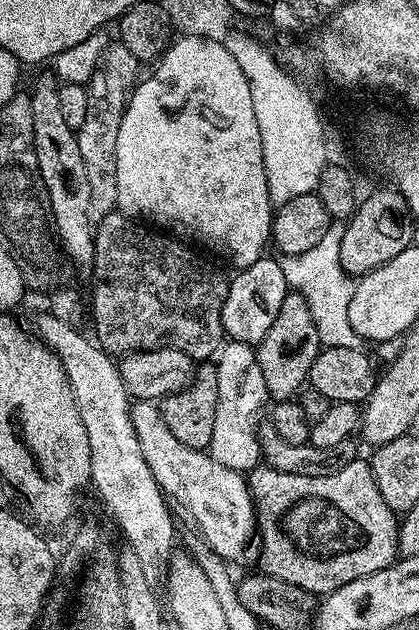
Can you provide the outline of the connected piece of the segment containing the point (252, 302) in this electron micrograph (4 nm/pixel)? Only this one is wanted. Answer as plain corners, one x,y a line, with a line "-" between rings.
264,258
253,262
253,266
238,269
230,277
227,286
227,297
225,298
225,306
223,307
223,330
231,340
239,340
242,344
250,344
257,346
265,338
265,334
269,334
269,328
273,326
273,318
277,318
277,314
281,314
281,302
285,302
289,291
285,282
285,274
283,273
283,265
277,259
270,260

